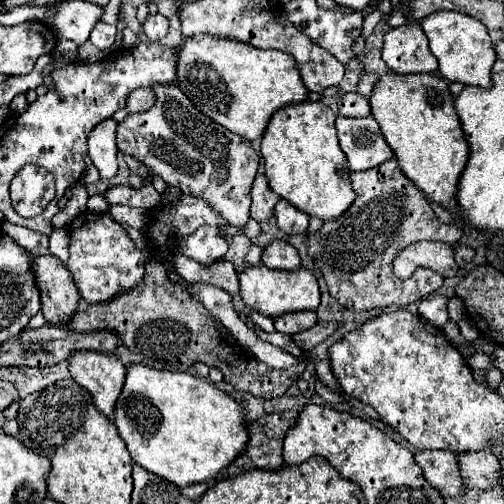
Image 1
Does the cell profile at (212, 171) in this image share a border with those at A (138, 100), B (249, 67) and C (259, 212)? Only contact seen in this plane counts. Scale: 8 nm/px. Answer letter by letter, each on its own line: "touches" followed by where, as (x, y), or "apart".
A: touches (150, 107)
B: touches (209, 116)
C: touches (250, 194)

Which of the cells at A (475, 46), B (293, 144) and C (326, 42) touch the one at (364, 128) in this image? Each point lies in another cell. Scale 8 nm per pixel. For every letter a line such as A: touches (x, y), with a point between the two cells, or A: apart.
A: apart
B: touches (339, 144)
C: apart

